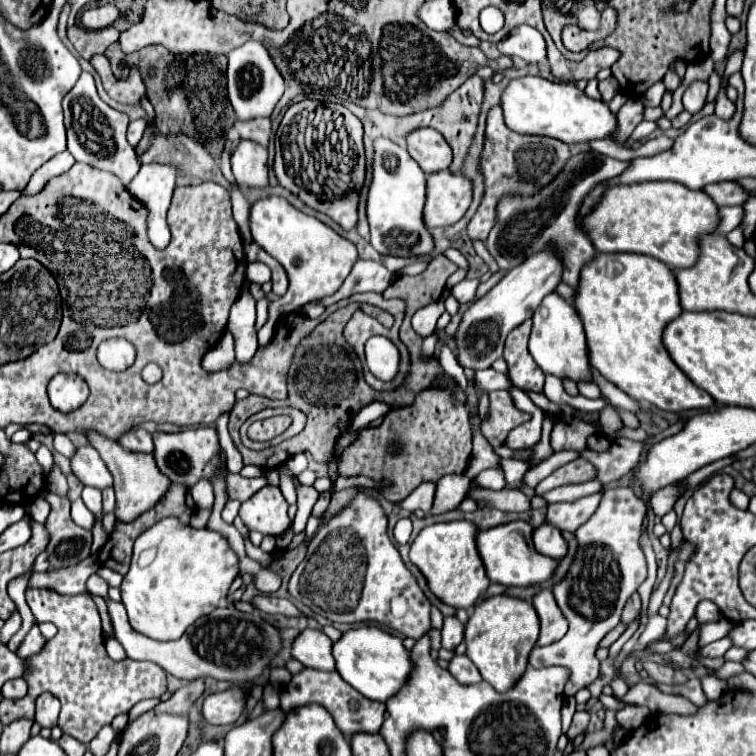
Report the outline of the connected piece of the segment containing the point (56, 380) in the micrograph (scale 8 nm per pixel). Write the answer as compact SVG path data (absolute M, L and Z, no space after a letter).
M56 374L48 384L48 396L56 410L74 412L88 398L88 384L78 374Z

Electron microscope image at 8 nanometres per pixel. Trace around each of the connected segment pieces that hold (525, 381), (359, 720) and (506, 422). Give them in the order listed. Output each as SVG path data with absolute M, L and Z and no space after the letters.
M524 320L518 328L514 328L504 344L504 360L508 362L510 380L514 386L522 390L542 392L544 386L544 372L532 360L528 352L528 336L530 336L532 320Z
M306 668L300 674L294 674L292 680L280 690L280 706L284 712L292 712L294 708L300 708L306 704L324 706L332 714L336 726L342 730L346 740L350 740L354 734L360 734L360 732L376 734L384 722L384 712L386 712L384 702L372 702L360 696L360 692L356 692L348 682L340 680L338 672L320 672L312 668Z
M498 390L490 396L490 408L488 416L482 420L482 434L488 438L488 442L498 448L506 444L506 436L512 428L524 424L530 420L530 414L516 408L512 396L508 390Z

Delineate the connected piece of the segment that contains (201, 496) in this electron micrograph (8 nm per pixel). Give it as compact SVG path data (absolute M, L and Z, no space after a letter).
M200 480L198 484L194 484L190 494L192 494L192 498L194 498L198 508L206 508L206 510L212 508L212 504L214 504L214 490L212 490L212 484L208 480Z

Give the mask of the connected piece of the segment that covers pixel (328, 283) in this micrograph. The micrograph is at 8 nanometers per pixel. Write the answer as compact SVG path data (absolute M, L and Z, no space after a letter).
M270 196L266 200L252 204L250 230L254 242L266 248L266 252L284 266L290 278L286 301L284 295L270 302L268 320L257 332L258 344L264 346L273 338L275 327L282 316L302 308L307 302L326 298L338 292L338 288L350 274L354 262L358 260L358 252L352 242L336 234L330 226L322 224L314 216L296 210L284 198L278 196Z

